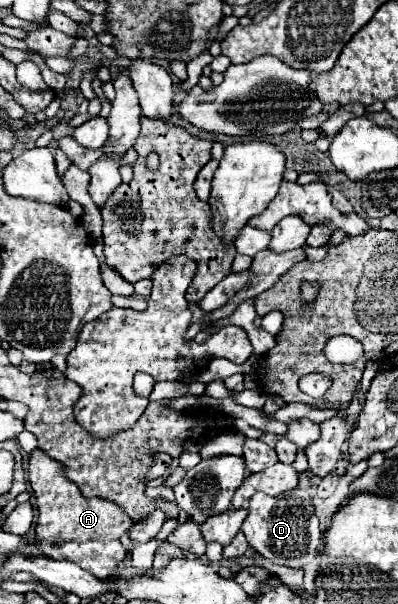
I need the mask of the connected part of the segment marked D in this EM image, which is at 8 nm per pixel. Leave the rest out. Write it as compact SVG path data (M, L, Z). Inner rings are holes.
M295 488L281 496L265 496L263 492L255 492L249 498L247 510L249 514L243 520L241 530L247 536L249 546L269 558L273 564L303 568L317 556L317 546L321 544L321 528L309 492L301 488Z

